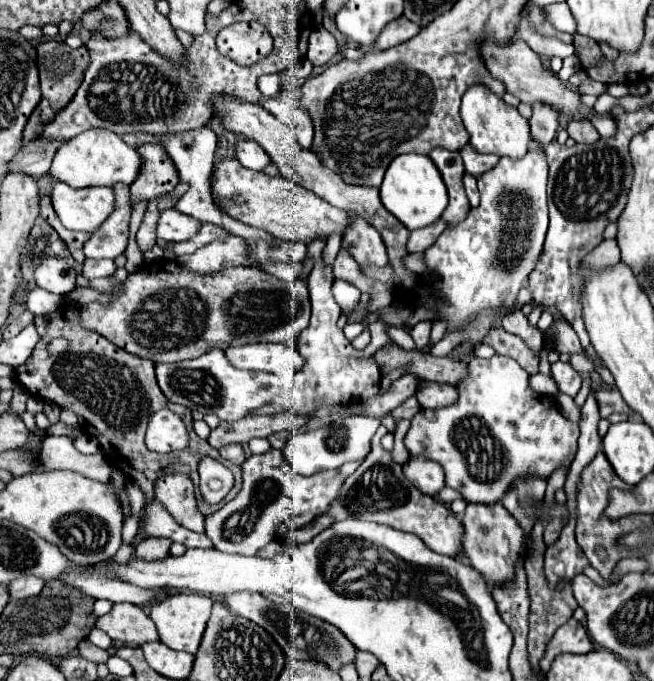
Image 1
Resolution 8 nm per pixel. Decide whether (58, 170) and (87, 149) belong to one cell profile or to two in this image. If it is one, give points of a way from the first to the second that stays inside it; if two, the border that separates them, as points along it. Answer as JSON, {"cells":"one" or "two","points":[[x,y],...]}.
{"cells":"one","points":[[73,158]]}

